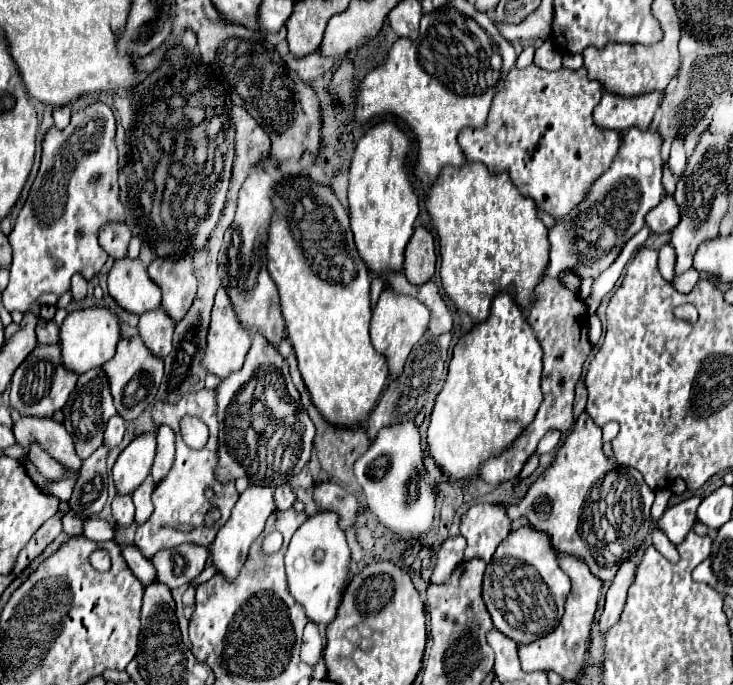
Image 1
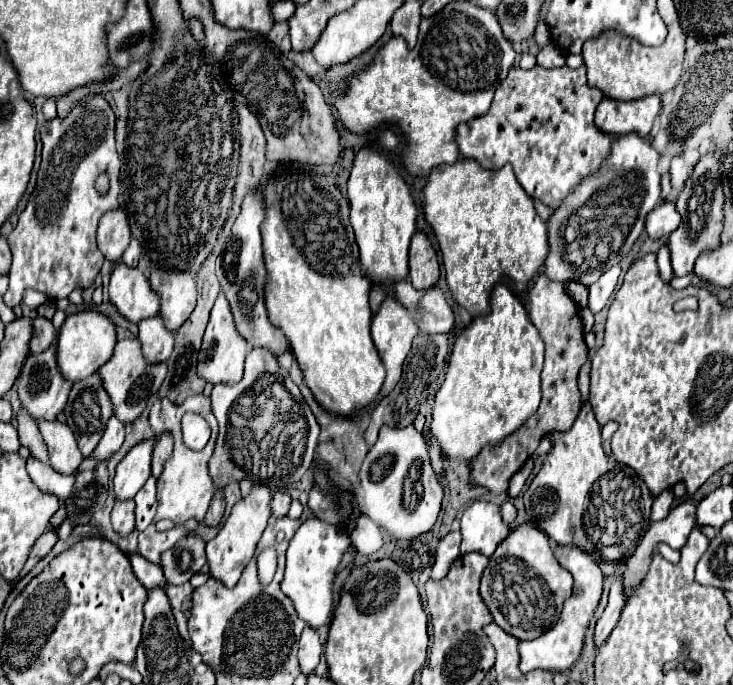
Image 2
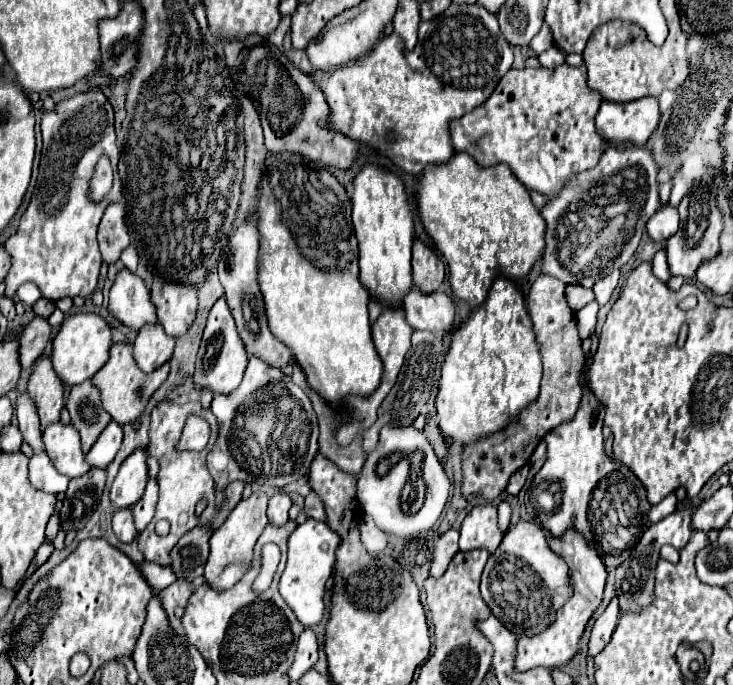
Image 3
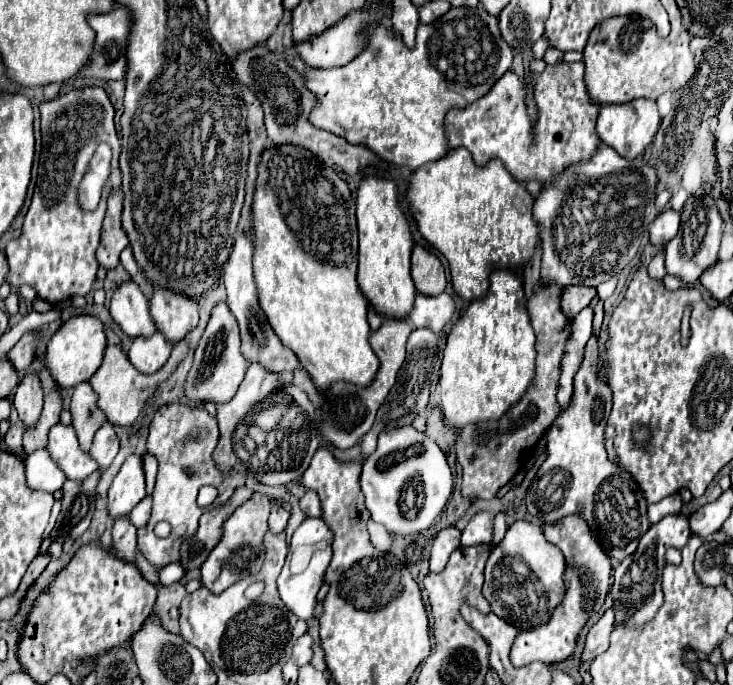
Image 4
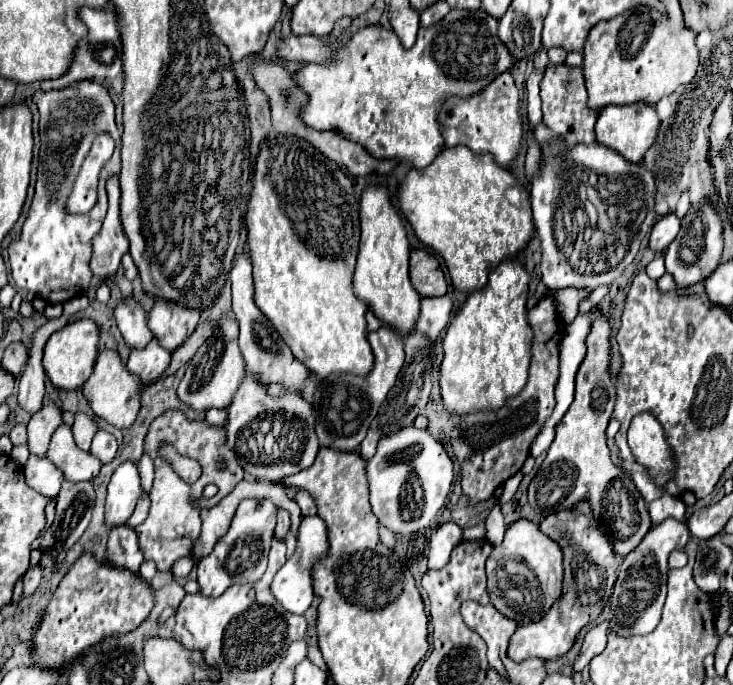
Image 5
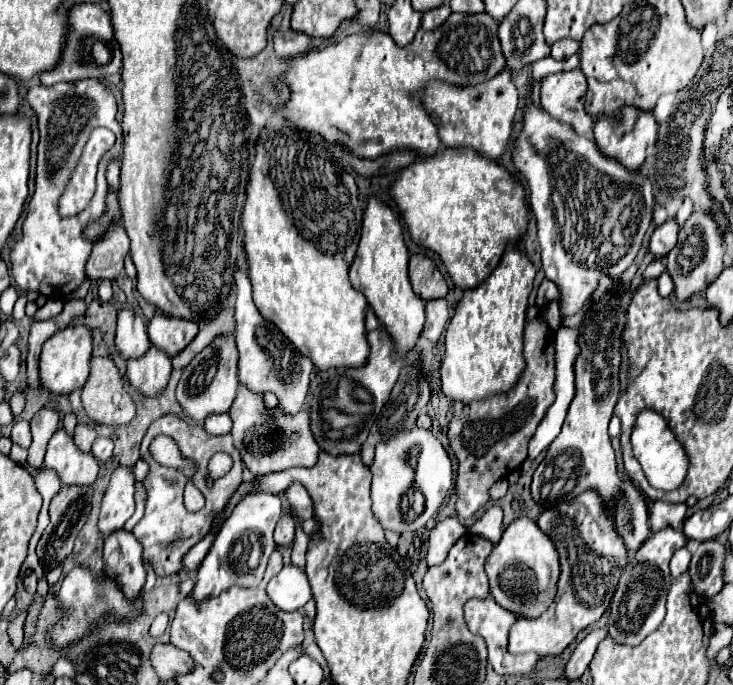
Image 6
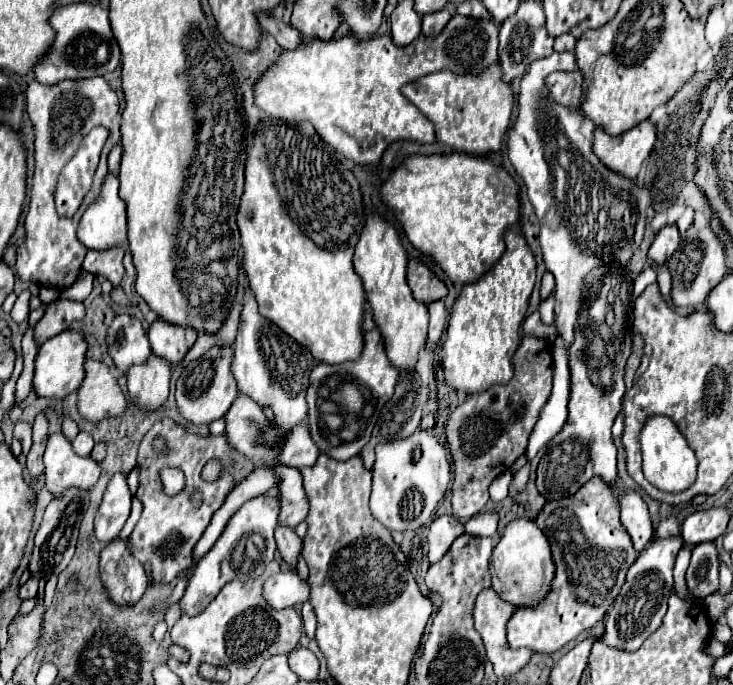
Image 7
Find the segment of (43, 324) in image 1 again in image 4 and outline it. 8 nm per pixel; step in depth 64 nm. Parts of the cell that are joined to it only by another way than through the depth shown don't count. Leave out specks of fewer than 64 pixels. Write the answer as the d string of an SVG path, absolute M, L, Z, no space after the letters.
M28 332L28 334L24 334L24 336L16 342L16 346L6 354L6 358L10 360L10 364L12 364L18 372L22 372L22 370L26 370L26 368L34 362L38 344L40 344L40 336Z

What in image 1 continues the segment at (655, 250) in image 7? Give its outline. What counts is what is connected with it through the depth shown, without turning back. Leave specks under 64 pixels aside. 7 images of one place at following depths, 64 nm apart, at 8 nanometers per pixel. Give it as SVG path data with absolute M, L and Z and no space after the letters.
M664 196L662 202L646 214L646 224L648 224L650 232L654 232L654 234L672 232L678 222L680 222L680 210L674 204L672 196Z

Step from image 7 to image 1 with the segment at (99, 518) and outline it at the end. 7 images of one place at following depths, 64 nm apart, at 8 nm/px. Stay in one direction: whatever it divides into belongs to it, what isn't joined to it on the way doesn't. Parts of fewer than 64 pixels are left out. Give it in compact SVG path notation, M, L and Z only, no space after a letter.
M142 434L118 456L112 478L118 494L132 494L150 474L156 454L156 434Z

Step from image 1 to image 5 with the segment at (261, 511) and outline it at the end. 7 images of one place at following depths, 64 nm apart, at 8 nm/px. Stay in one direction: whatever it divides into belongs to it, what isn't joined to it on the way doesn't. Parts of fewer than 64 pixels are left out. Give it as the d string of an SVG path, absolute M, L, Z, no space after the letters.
M248 498L240 502L228 532L216 542L216 548L198 564L198 584L202 596L220 596L232 584L254 584L262 576L274 536L276 512L278 506L268 498Z

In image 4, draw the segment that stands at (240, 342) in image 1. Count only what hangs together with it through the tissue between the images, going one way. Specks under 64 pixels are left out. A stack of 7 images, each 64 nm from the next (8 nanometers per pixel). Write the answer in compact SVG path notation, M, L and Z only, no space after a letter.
M220 302L214 308L208 328L206 328L204 336L200 338L200 344L194 352L194 364L186 376L184 394L186 394L186 398L190 398L196 404L204 404L204 402L224 404L236 394L240 382L244 380L246 368L248 368L248 362L244 360L244 356L240 352L240 336L238 336L236 318L232 316L230 308L224 302Z

